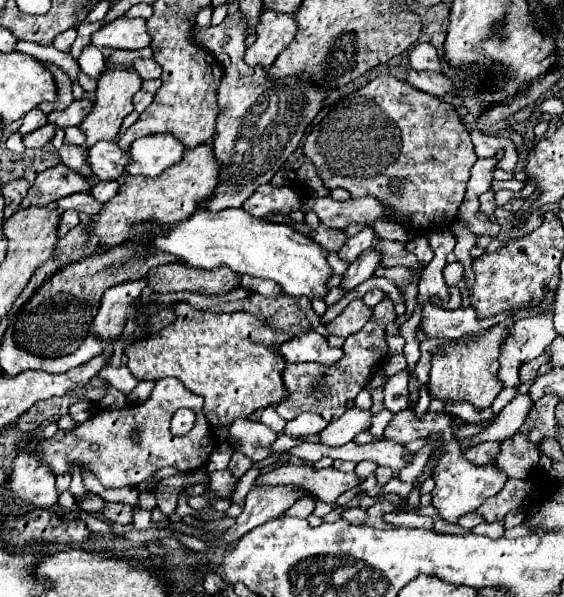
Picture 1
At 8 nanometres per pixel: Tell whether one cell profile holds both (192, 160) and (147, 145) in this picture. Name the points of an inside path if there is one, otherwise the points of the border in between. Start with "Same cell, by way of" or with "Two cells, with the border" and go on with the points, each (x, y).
Two cells, with the border (130, 175), (142, 175), (151, 179), (157, 178), (164, 170), (181, 162), (181, 155), (183, 155), (185, 149)

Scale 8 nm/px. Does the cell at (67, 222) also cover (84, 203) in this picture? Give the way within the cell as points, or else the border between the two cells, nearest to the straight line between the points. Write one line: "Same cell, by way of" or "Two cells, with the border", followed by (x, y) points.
Two cells, with the border (62, 212), (69, 209), (76, 210), (76, 212), (79, 212), (79, 215), (81, 215), (83, 218)

